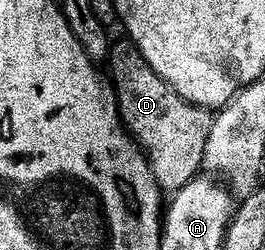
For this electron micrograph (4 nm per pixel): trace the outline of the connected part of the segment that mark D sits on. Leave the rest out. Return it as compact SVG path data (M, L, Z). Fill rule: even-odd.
M122 38L119 44L118 41L111 43L109 64L109 79L118 102L118 115L126 131L146 156L154 181L163 193L177 192L199 175L202 168L204 144L208 142L208 130L214 121L211 109L201 108L176 94L176 90L172 90L172 86L168 86L168 82L144 62L137 46L128 38Z

